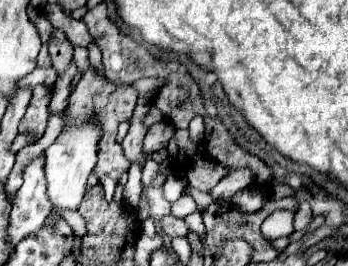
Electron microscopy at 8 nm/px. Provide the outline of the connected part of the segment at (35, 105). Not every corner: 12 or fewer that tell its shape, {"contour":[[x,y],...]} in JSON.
{"contour":[[36,86],[20,132],[42,134],[52,88]]}

